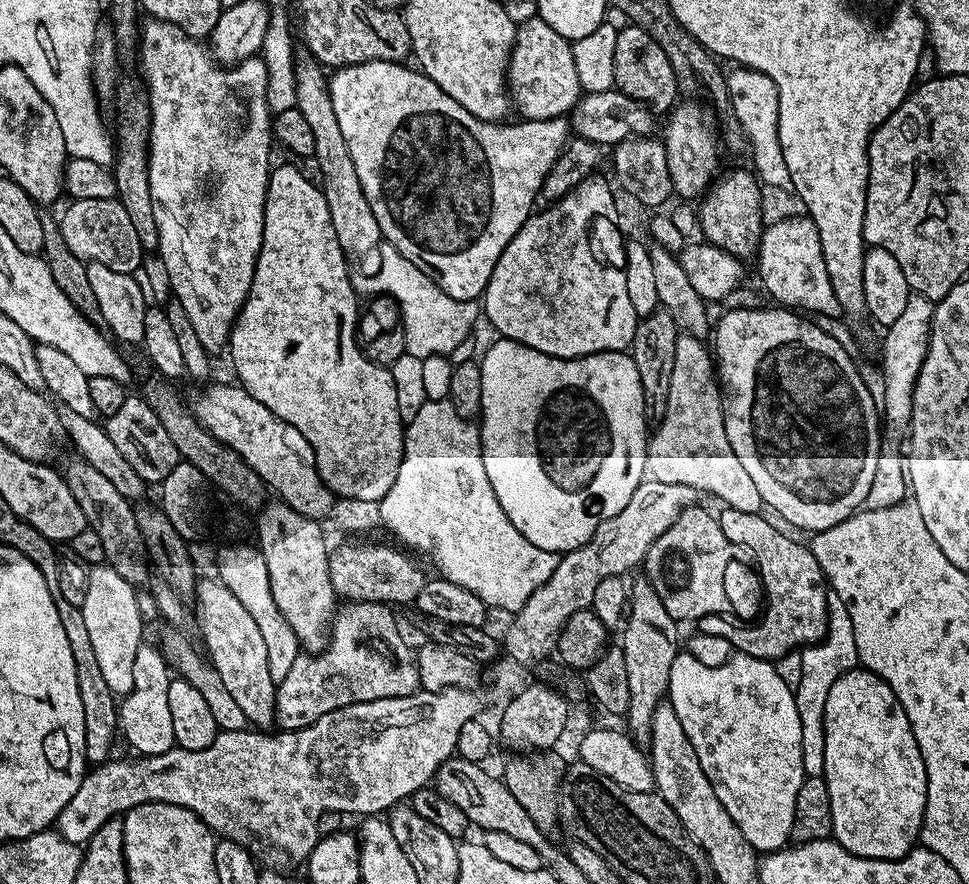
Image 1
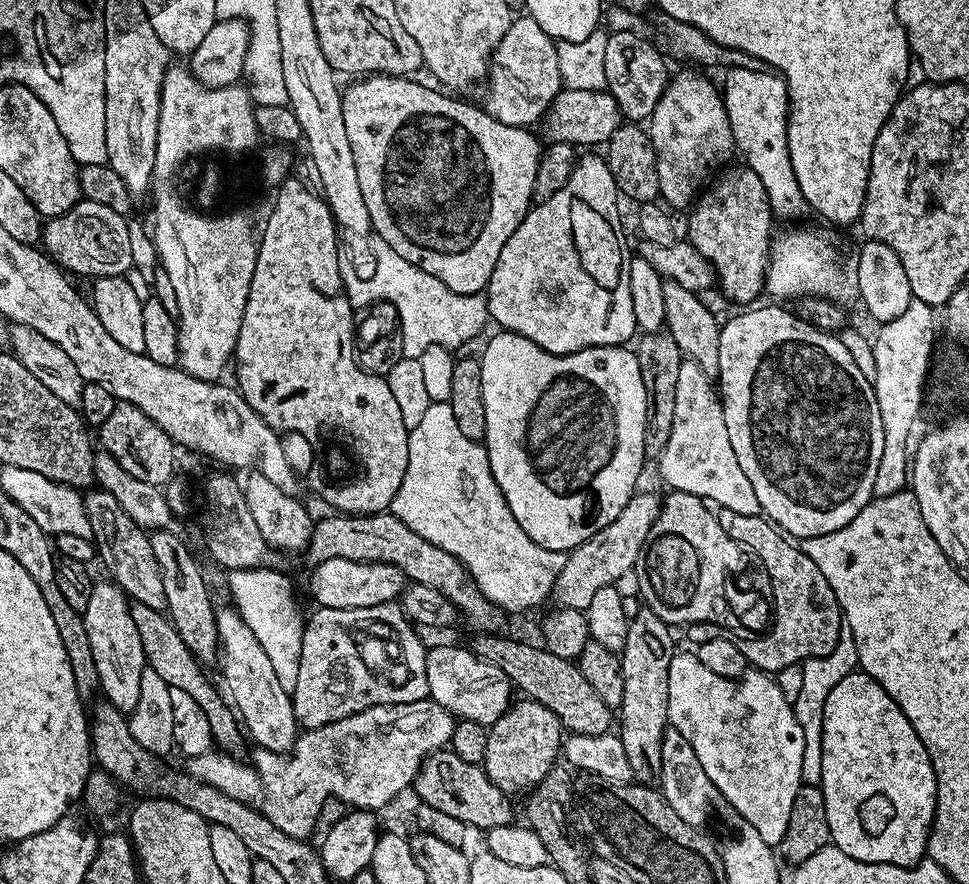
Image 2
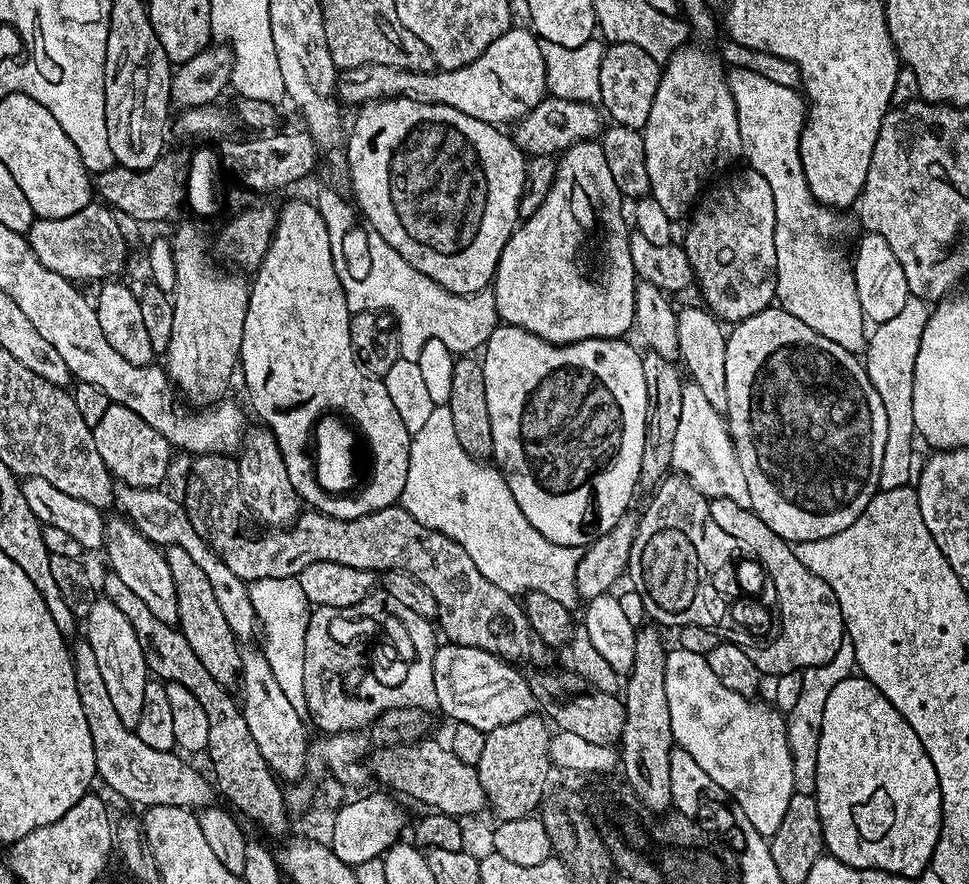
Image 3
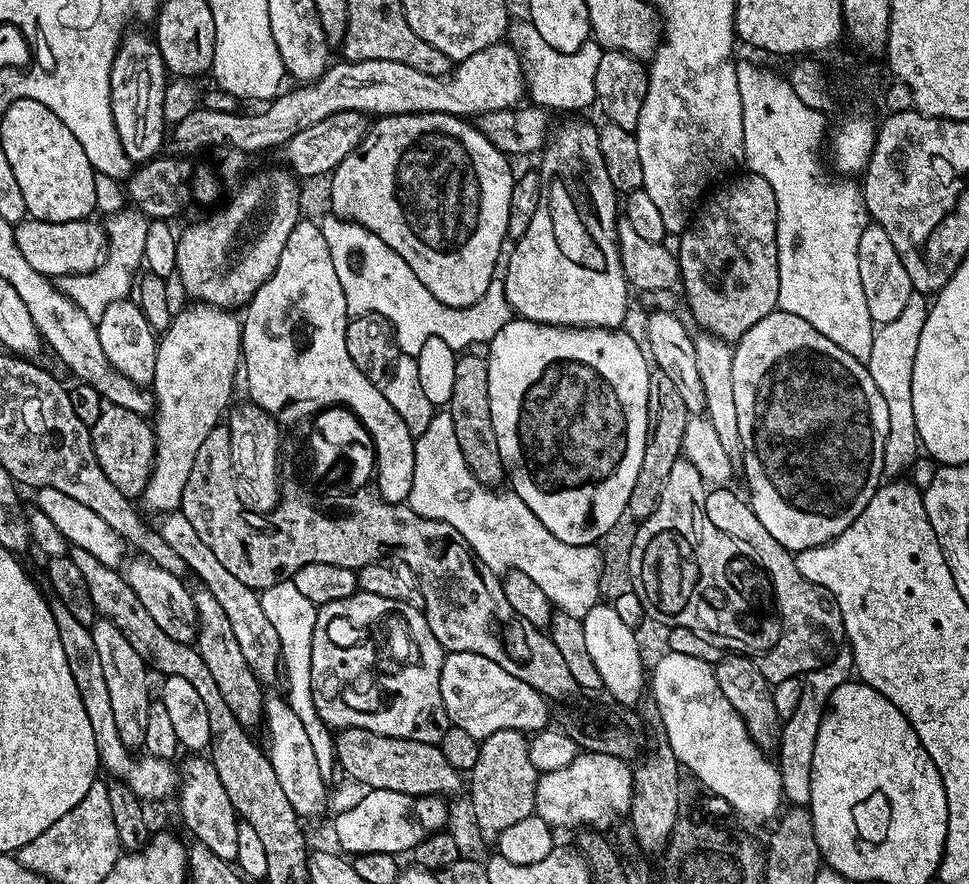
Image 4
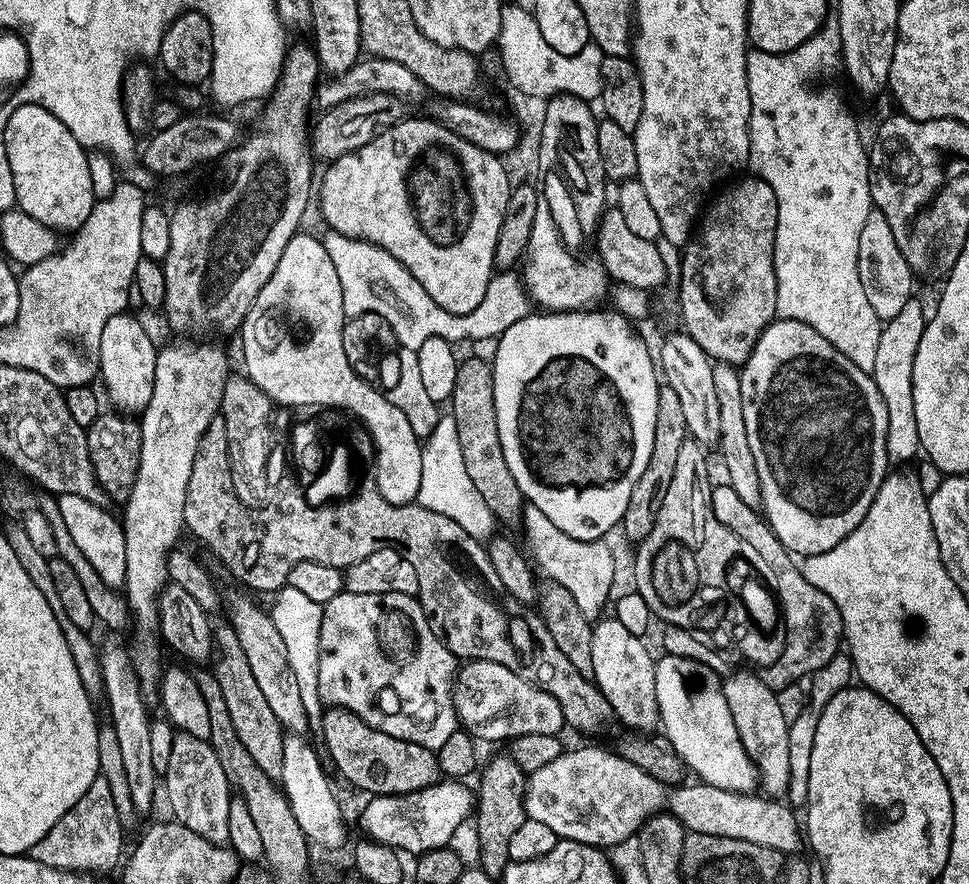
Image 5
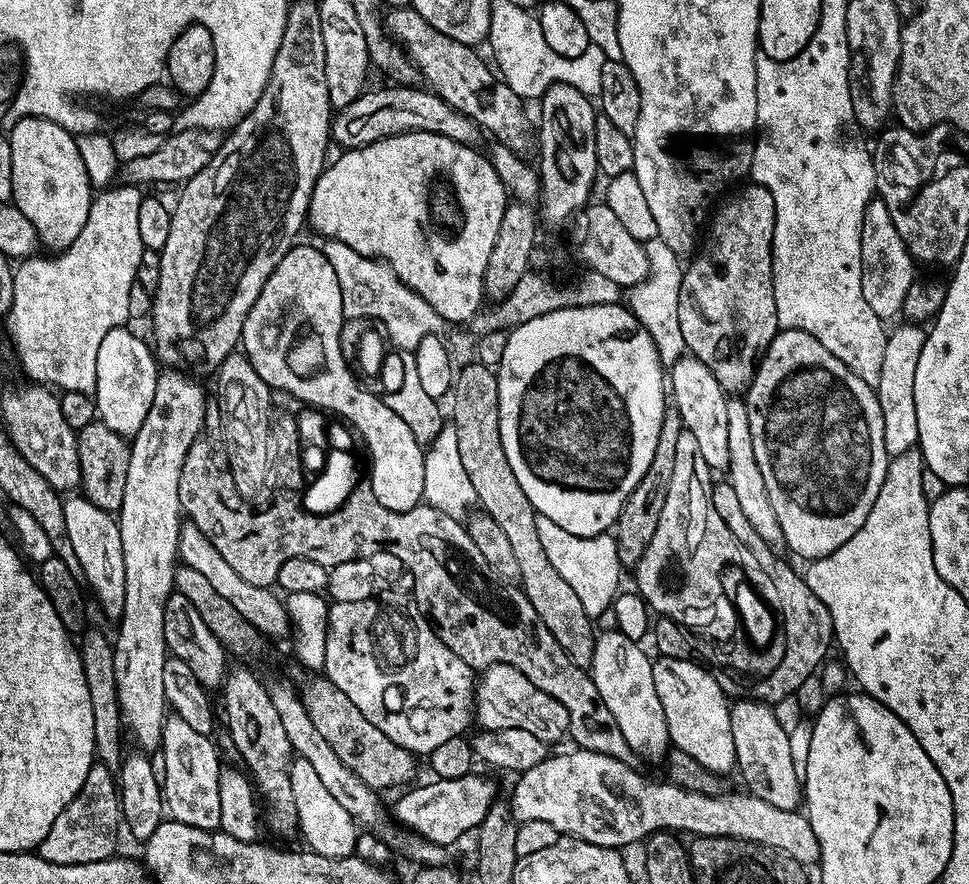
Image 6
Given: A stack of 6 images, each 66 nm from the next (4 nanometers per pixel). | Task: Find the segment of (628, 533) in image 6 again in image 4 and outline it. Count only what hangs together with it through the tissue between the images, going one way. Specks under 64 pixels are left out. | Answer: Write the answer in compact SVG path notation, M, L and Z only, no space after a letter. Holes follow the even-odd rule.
M659 370L650 371L649 405L654 406L650 416L648 441L642 454L642 467L638 469L638 479L634 482L634 490L630 490L630 502L627 515L633 516L636 522L647 520L658 506L658 498L662 498L662 490L666 487L666 478L670 478L670 466L682 459L684 447L682 438L686 434L686 422L690 415L690 404L682 398L678 386L670 378L670 374Z

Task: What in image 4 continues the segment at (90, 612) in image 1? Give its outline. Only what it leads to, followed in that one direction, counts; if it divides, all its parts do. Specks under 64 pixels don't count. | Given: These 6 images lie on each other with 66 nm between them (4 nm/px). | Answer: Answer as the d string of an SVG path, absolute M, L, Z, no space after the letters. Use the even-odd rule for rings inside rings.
M100 618L92 625L92 637L94 646L98 650L102 671L106 677L106 687L110 693L110 703L114 722L118 726L118 734L122 734L122 742L130 749L136 750L141 747L146 738L146 717L150 715L152 700L148 696L149 669L144 659L126 642L126 634L114 626L114 622Z

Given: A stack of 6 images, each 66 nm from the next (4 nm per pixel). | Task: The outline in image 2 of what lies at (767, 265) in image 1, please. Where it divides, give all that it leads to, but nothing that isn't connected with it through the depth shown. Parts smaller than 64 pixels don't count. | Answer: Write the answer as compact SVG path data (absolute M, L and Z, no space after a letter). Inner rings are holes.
M806 226L804 228L794 228L786 231L774 248L771 263L768 265L767 278L765 280L765 291L776 298L817 298L828 300L836 304L845 312L850 312L852 308L858 308L860 303L861 290L858 285L858 258L860 250L857 245L851 247L846 244L842 248L841 236L832 228L822 230L816 226ZM841 254L844 254L843 264L838 265Z

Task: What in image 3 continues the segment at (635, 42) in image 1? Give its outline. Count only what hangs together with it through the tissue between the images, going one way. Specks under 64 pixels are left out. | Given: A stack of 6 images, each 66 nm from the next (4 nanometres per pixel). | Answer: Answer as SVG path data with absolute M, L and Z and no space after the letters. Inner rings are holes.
M630 42L609 43L604 49L599 71L601 94L598 101L607 119L612 124L642 130L646 126L646 118L650 118L650 106L654 106L654 94L658 94L661 71L662 64L650 58L641 46L632 45Z

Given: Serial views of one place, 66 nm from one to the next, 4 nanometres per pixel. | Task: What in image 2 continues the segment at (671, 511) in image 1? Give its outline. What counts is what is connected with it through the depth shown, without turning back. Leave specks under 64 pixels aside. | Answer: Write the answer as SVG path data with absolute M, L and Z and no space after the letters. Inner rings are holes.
M637 491L626 502L622 514L610 522L598 534L594 534L586 542L573 548L564 558L564 565L556 579L554 600L561 608L578 608L587 610L590 601L598 590L619 585L624 575L631 573L636 566L638 554L644 549L646 538L654 526L654 522L660 513L662 500L652 492Z

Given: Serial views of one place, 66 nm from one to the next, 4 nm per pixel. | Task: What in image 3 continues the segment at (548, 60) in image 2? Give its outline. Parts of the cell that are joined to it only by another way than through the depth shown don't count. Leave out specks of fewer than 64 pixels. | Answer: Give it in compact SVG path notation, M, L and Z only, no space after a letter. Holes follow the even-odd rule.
M509 28L506 34L494 38L494 42L490 42L490 46L486 46L486 50L482 50L474 62L461 68L431 72L407 72L394 66L377 64L345 68L338 76L339 99L345 105L363 106L377 100L405 96L418 102L454 106L454 110L462 110L462 114L470 114L470 118L478 118L487 124L511 125L534 110L534 106L538 106L538 102L542 102L548 92L541 41L535 32L524 28Z

